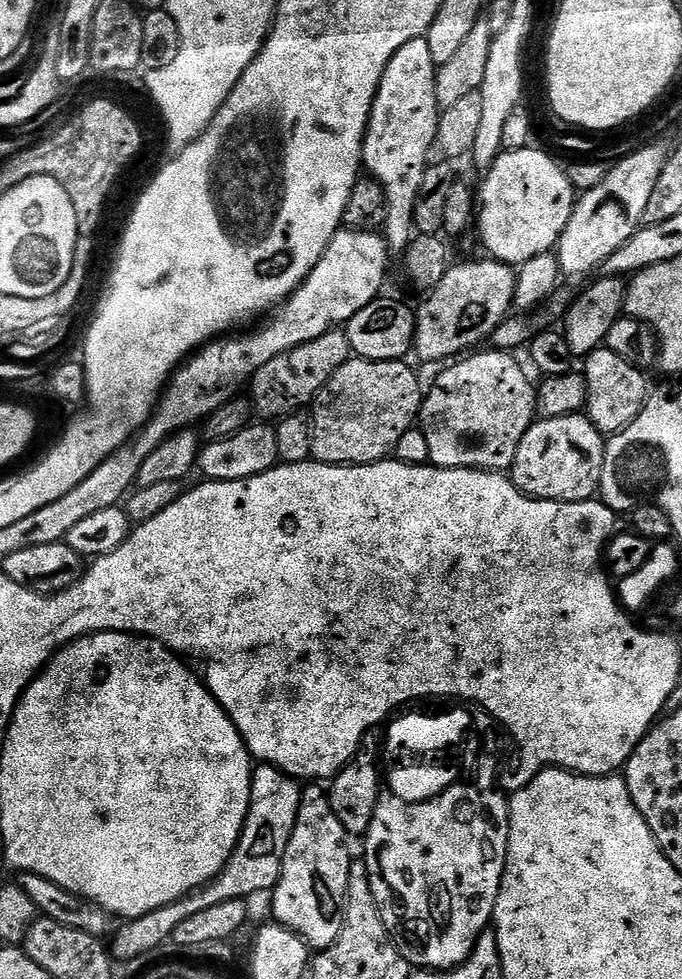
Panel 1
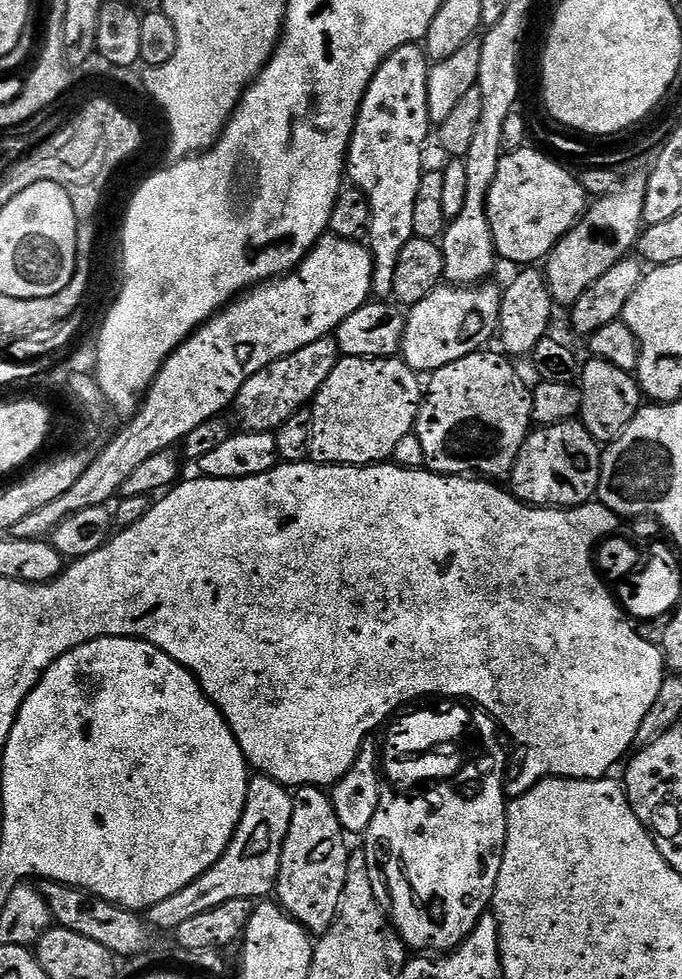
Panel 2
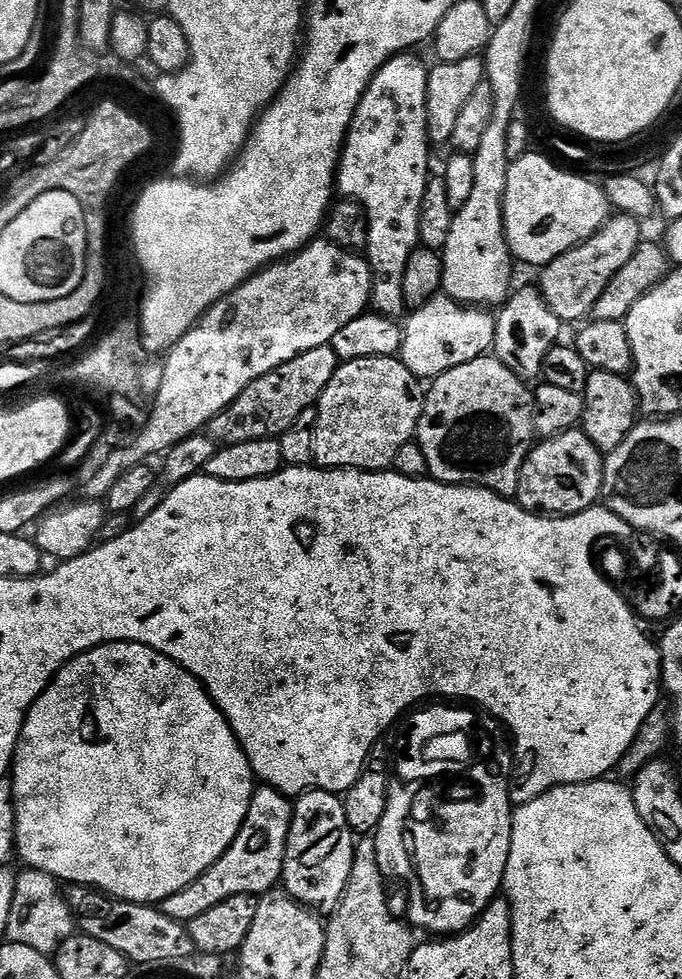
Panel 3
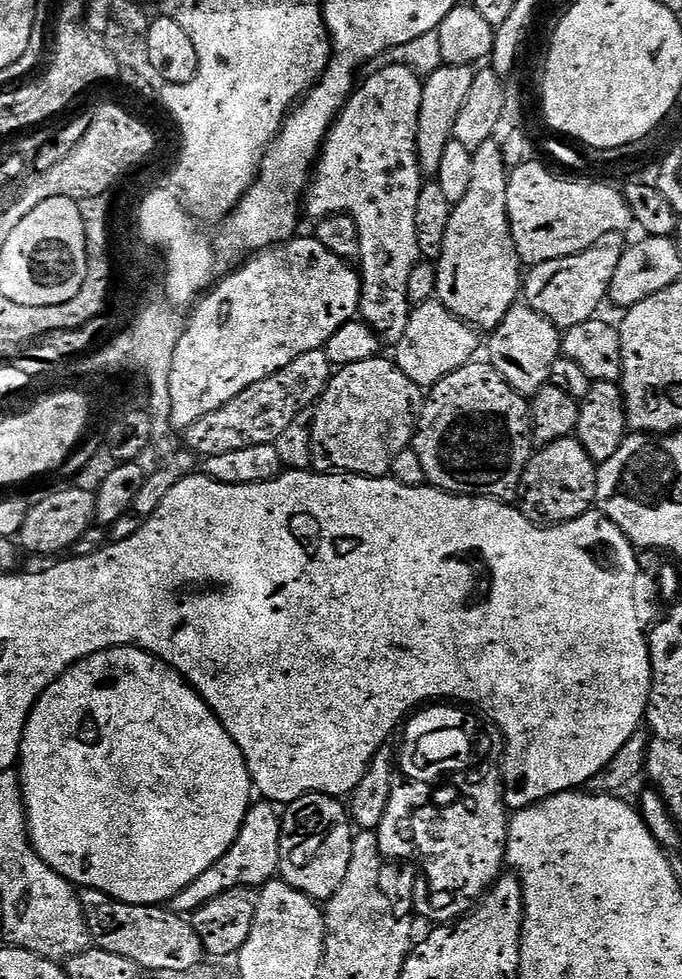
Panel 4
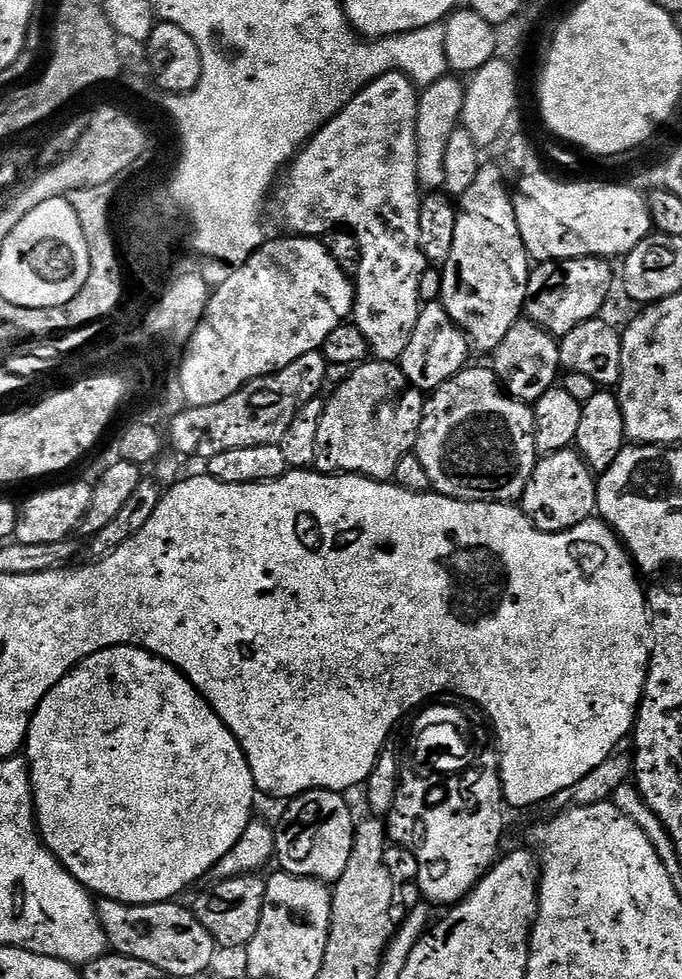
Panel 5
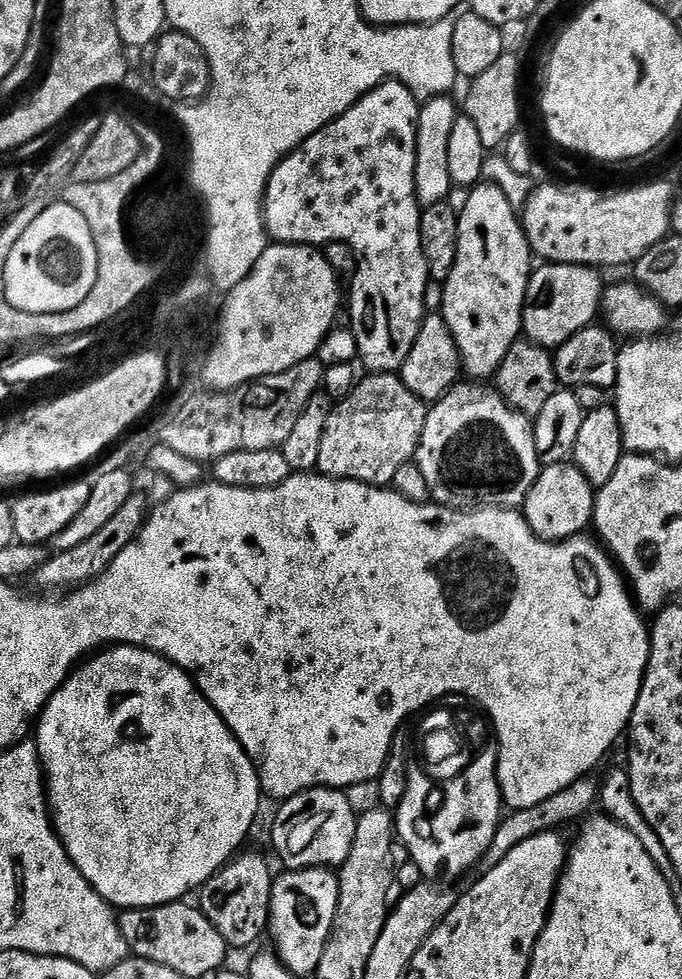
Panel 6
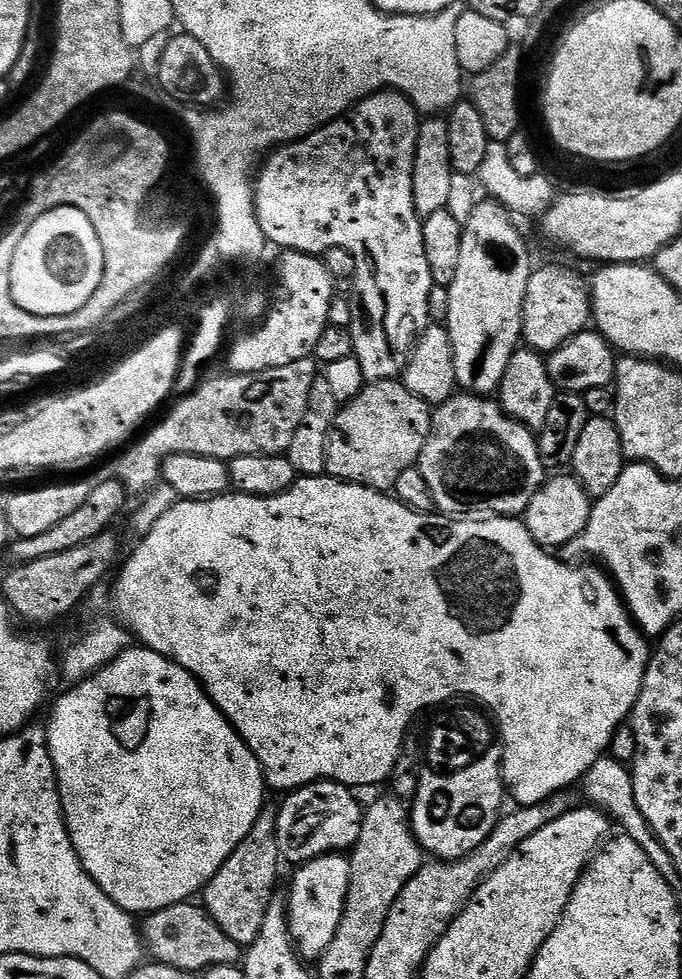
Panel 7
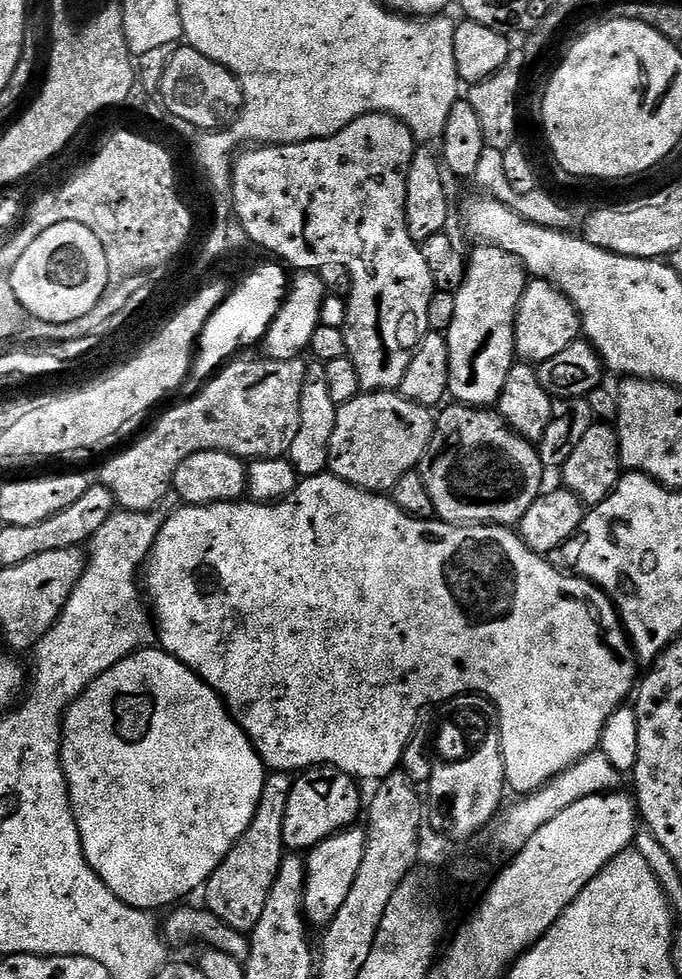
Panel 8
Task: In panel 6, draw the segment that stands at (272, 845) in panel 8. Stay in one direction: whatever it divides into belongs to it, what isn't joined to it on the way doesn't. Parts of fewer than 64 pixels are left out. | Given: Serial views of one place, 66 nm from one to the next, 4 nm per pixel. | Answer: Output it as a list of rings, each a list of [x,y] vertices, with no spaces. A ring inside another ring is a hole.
[[[245,851],[224,865],[199,889],[198,907],[233,949],[248,948],[268,930],[274,871],[256,852]]]

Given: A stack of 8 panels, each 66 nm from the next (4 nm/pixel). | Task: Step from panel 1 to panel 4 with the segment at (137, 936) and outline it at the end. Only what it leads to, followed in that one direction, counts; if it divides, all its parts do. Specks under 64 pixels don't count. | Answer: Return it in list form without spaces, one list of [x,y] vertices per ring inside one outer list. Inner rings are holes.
[[[256,802],[249,808],[246,818],[240,827],[238,838],[233,842],[231,850],[221,860],[214,862],[206,874],[199,876],[186,890],[174,894],[170,901],[173,912],[191,914],[198,911],[210,898],[218,898],[231,888],[259,889],[277,875],[280,866],[280,826],[281,813],[277,805],[271,802]]]

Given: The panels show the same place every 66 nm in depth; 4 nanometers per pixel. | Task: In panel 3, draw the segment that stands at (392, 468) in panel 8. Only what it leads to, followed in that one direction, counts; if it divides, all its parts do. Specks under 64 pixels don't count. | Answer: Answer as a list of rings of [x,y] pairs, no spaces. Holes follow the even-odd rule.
[[[396,356],[343,361],[314,405],[313,461],[321,468],[360,468],[363,472],[391,469],[398,450],[413,443],[425,395],[425,385]]]

